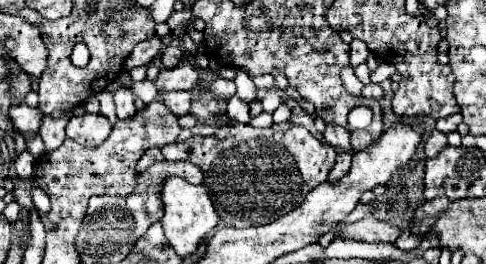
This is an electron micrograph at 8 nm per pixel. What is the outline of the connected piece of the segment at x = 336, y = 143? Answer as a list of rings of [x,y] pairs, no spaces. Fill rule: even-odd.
[[[328,125],[324,129],[324,141],[330,143],[332,147],[338,149],[350,149],[350,133],[344,127],[336,127],[336,125]]]

